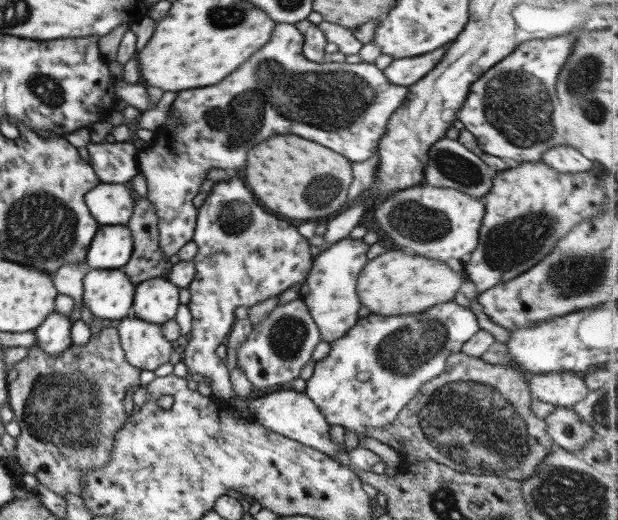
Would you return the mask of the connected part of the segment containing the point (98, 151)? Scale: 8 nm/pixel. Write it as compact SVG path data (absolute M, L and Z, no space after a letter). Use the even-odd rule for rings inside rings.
M87 143L90 165L102 183L126 183L137 174L137 144Z

